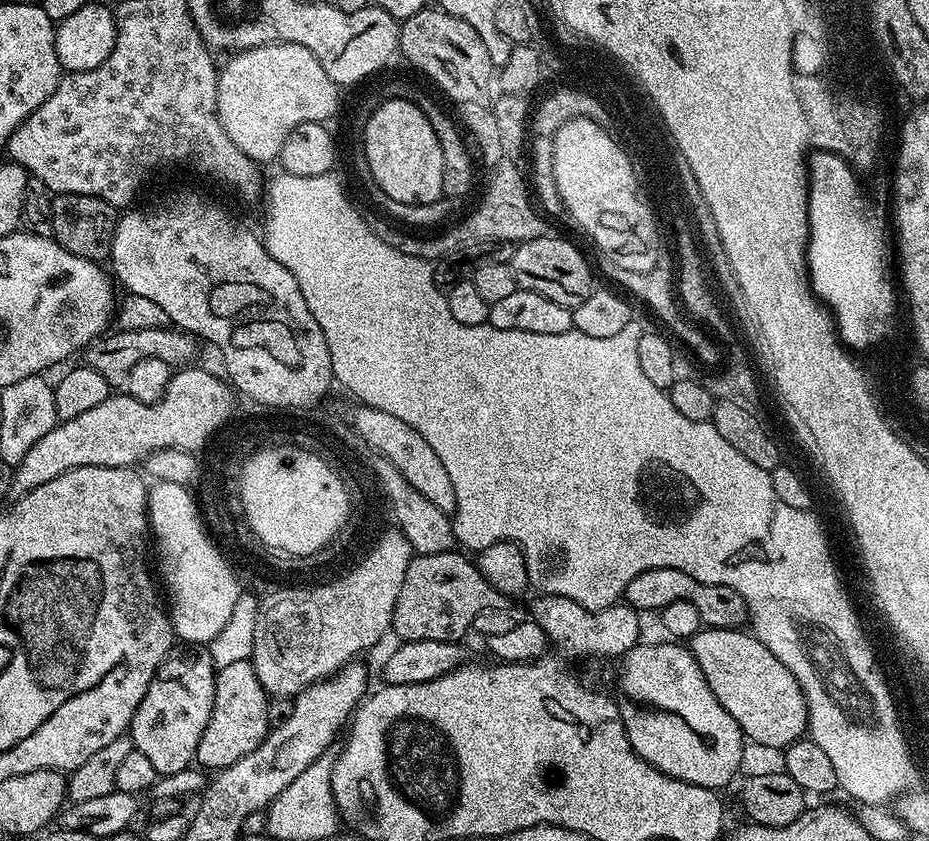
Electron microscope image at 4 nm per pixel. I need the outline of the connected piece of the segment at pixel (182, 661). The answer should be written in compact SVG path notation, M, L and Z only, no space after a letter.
M194 643L173 647L168 659L156 671L155 678L150 682L134 714L130 725L130 735L133 749L146 754L146 758L154 766L157 777L177 774L178 771L189 768L195 761L198 738L202 738L202 730L206 730L206 722L210 722L217 671L218 668L212 662L209 649Z

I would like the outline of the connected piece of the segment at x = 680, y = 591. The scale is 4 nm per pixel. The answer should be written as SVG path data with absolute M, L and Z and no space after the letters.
M655 567L654 570L643 571L642 574L636 575L626 586L623 599L641 614L659 613L660 609L670 606L670 602L679 600L694 602L694 606L698 606L700 623L705 628L743 629L750 620L746 602L742 594L738 594L738 590L721 584L698 582L690 574L674 567Z

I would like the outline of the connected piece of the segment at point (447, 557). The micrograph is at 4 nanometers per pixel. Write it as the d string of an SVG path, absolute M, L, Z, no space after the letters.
M453 550L450 552L443 552L442 554L426 554L425 556L413 555L410 566L406 570L406 578L402 578L402 590L398 590L398 602L394 606L394 614L392 615L392 626L391 631L393 633L397 632L400 635L399 639L401 641L405 640L454 640L457 642L463 641L464 635L469 635L474 618L478 618L478 614L482 614L482 610L487 608L498 608L502 604L502 596L499 592L496 592L494 586L492 585L492 580L489 577L484 577L470 561L467 560L469 557L467 555L461 554L459 551Z

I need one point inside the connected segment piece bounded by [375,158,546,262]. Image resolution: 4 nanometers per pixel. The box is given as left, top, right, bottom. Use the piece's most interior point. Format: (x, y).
(505, 214)

